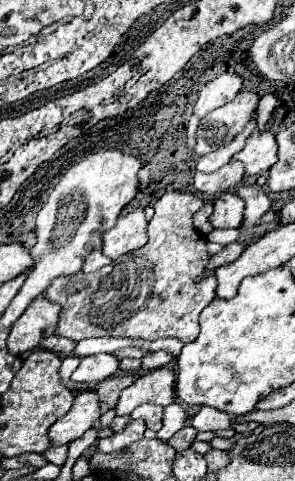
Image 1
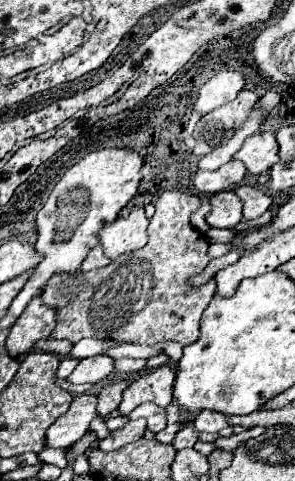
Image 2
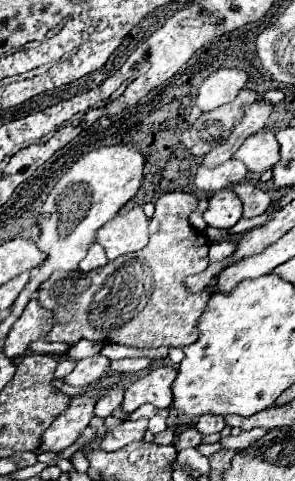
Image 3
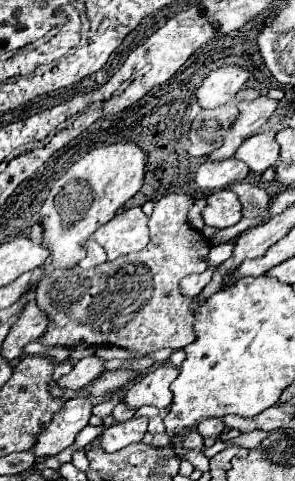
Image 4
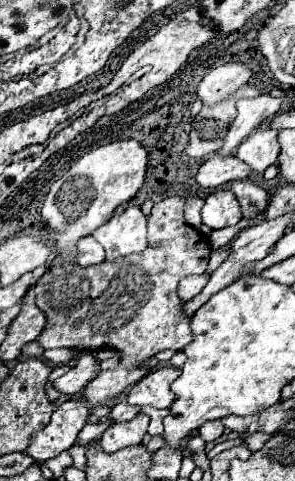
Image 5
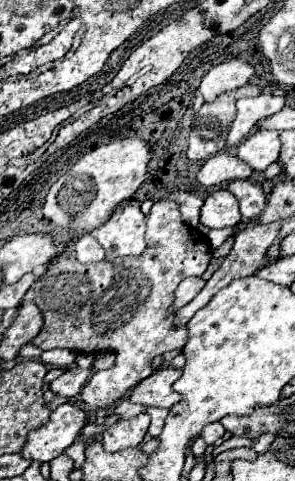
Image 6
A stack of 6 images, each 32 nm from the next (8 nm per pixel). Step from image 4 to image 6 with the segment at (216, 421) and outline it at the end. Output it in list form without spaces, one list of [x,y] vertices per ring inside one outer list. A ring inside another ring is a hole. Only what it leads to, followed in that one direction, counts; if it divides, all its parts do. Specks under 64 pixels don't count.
[[[212,422],[212,424],[208,424],[208,426],[204,426],[204,430],[202,430],[202,438],[206,440],[206,444],[214,444],[218,438],[222,438],[224,436],[224,426],[220,424],[220,422]]]

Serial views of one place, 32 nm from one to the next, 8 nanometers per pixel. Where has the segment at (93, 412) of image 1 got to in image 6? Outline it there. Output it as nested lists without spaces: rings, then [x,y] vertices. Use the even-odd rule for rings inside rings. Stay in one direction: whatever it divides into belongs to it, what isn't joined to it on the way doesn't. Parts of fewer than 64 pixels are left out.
[[[66,402],[58,406],[50,414],[48,424],[28,434],[28,442],[20,454],[30,460],[50,462],[76,440],[86,424],[86,418],[88,410],[82,402]]]

